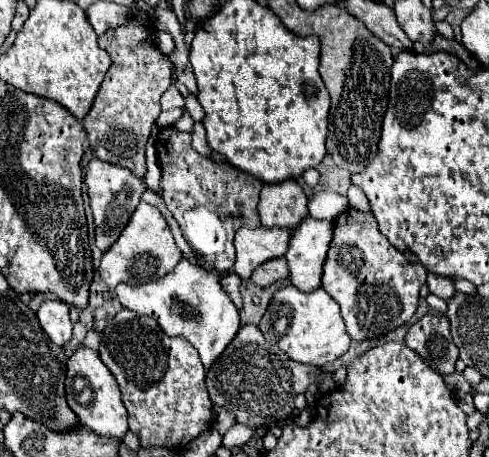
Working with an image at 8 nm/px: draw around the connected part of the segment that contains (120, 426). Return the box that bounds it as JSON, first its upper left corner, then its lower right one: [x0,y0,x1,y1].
[67,348,127,438]

